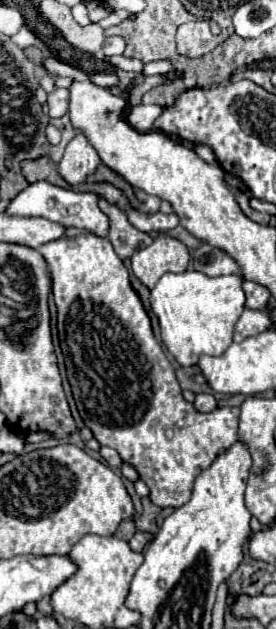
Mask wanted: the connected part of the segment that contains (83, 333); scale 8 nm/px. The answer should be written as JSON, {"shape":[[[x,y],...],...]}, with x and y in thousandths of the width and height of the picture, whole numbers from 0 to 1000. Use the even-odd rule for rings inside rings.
{"shape":[[[315,372],[315,375],[236,375],[236,378],[214,378],[214,382],[192,382],[192,385],[170,385],[141,394],[149,407],[170,413],[170,423],[178,423],[178,436],[185,436],[185,445],[192,445],[192,477],[199,477],[199,486],[207,486],[207,521],[214,521],[214,544],[221,544],[221,556],[228,556],[228,569],[236,569],[236,585],[243,585],[243,601],[250,601],[250,610],[257,610],[257,623],[264,623],[264,633],[272,633],[272,642],[279,642],[279,652],[308,671],[308,677],[330,684],[337,696],[366,706],[366,709],[395,709],[395,712],[417,712],[431,719],[431,725],[446,728],[446,734],[475,738],[496,750],[504,750],[504,760],[540,773],[547,785],[547,798],[576,808],[649,808],[663,804],[685,792],[692,792],[692,779],[699,779],[699,766],[707,760],[721,757],[721,750],[736,750],[764,734],[772,728],[808,719],[815,712],[830,712],[851,700],[859,700],[859,668],[866,668],[866,649],[779,649],[772,655],[714,655],[707,645],[692,639],[678,639],[649,620],[649,607],[634,601],[634,591],[627,591],[627,582],[620,576],[605,572],[605,566],[591,563],[583,550],[569,547],[562,534],[554,534],[554,525],[540,528],[540,502],[504,477],[504,471],[489,467],[489,461],[475,458],[475,448],[467,448],[467,432],[460,426],[446,423],[438,410],[409,401],[409,391],[388,378],[359,378],[344,372]]]}

